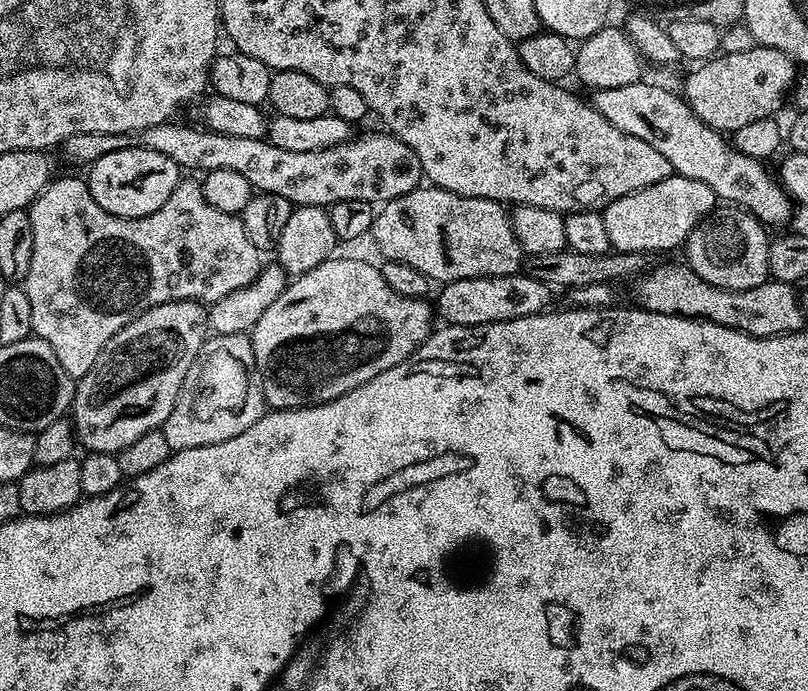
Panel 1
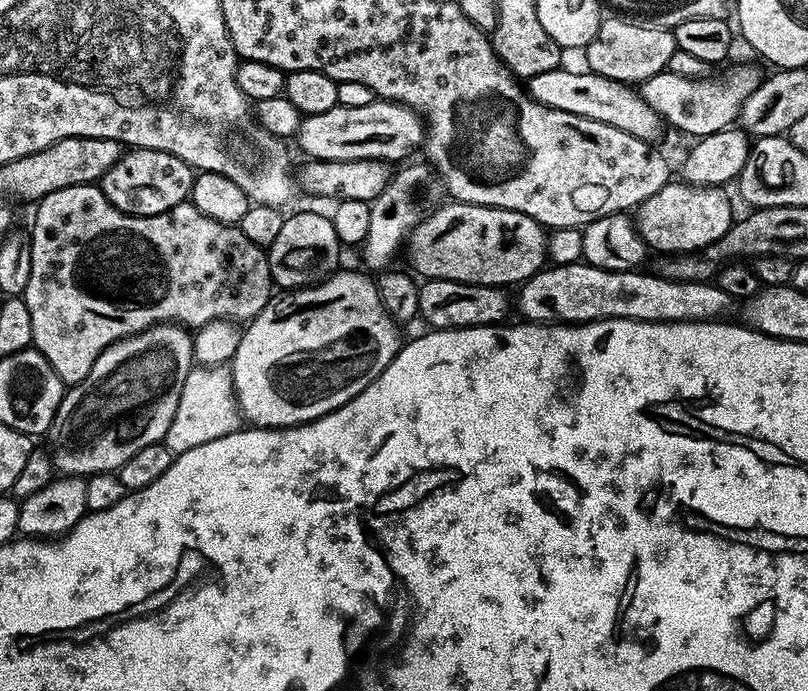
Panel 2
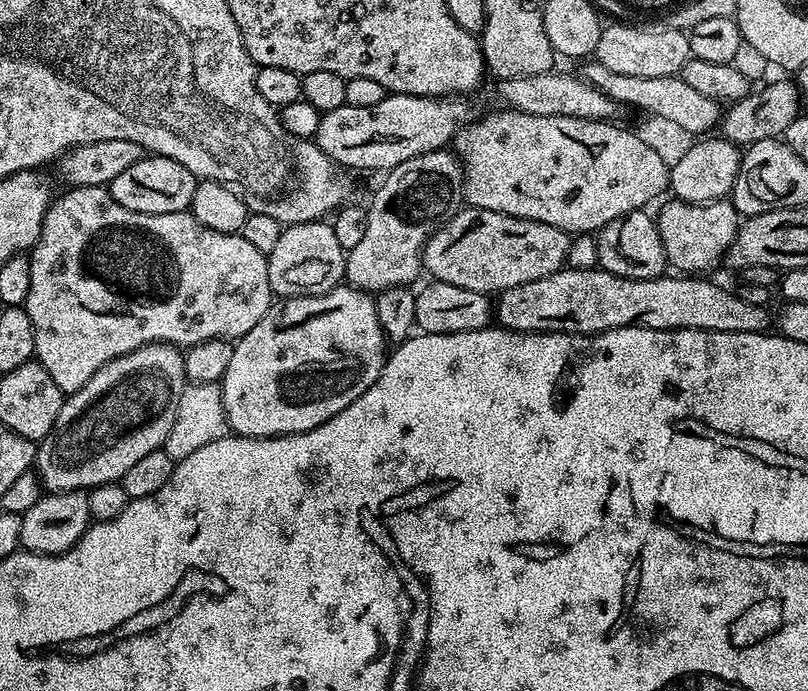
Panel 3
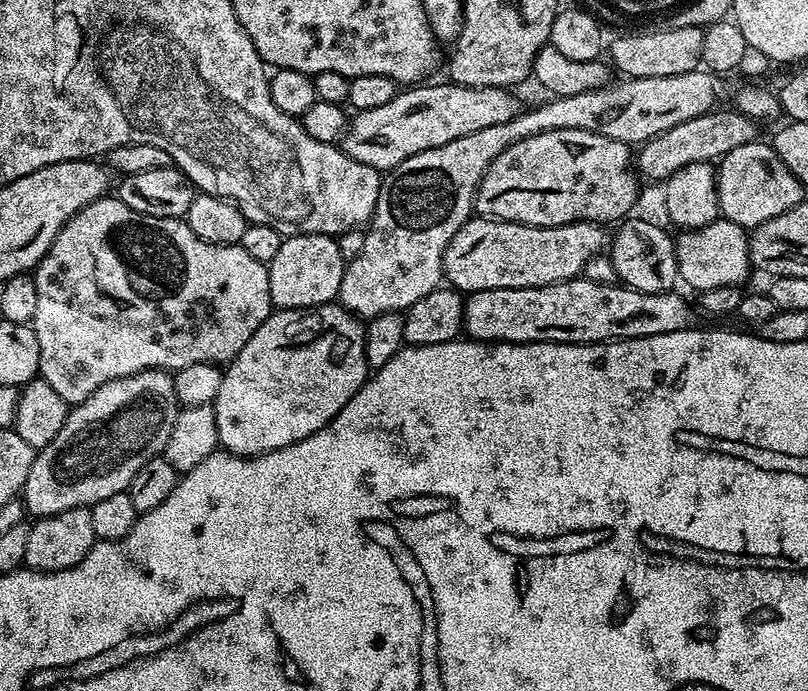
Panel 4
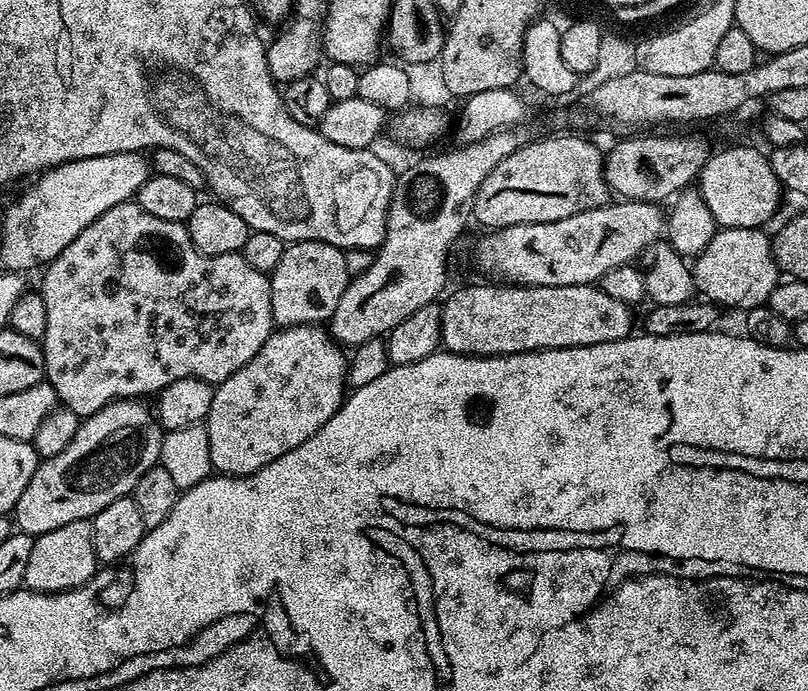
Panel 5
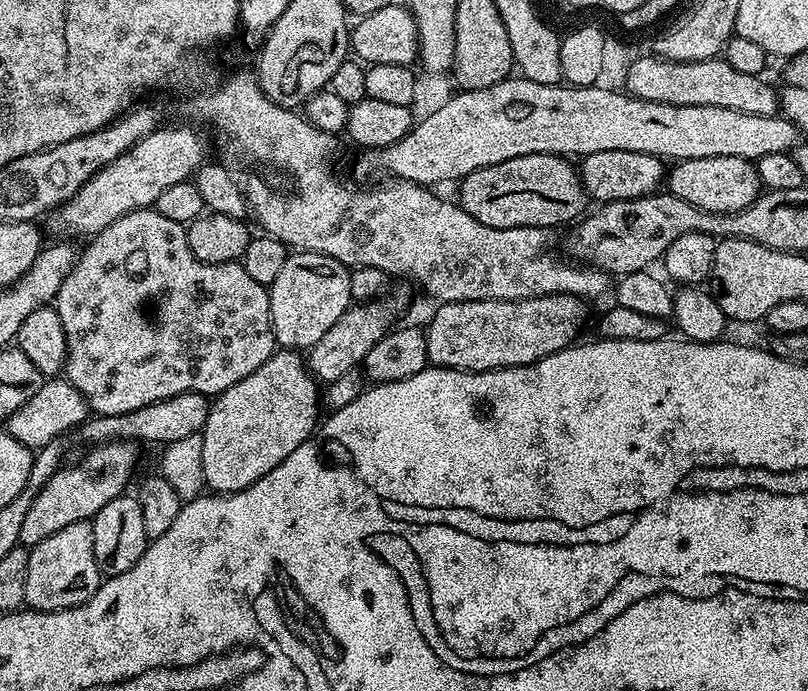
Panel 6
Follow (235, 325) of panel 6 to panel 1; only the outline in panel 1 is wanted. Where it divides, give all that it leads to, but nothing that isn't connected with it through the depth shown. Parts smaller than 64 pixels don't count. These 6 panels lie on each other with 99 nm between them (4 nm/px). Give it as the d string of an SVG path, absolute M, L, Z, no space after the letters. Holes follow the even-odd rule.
M64 176L61 180L53 179L47 188L42 189L40 195L32 201L27 213L30 218L30 226L34 226L34 258L30 258L30 270L22 287L30 298L30 307L34 309L32 331L39 339L46 341L50 350L54 350L54 354L58 354L58 362L62 362L62 370L66 370L66 374L73 378L85 376L94 366L94 362L98 362L98 354L102 354L106 342L110 342L110 338L114 338L114 334L118 334L118 330L122 330L127 324L134 322L134 318L138 318L146 310L175 300L195 300L205 306L210 306L214 302L226 298L228 294L234 294L236 290L245 288L260 273L262 267L262 253L254 246L254 242L250 242L244 229L243 219L230 212L214 210L214 206L210 206L210 202L206 202L204 186L199 179L181 179L174 194L170 194L170 198L166 198L166 202L162 202L162 206L158 210L154 210L154 214L129 218L115 216L102 210L102 206L98 206L98 202L94 202L94 198L88 192L87 183L81 177L79 180L76 176Z

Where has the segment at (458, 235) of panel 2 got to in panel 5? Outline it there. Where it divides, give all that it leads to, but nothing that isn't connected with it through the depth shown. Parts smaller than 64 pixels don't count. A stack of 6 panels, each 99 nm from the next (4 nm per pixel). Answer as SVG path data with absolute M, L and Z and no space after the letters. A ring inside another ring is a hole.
M621 199L558 222L515 224L489 231L476 244L476 264L512 286L582 286L596 284L614 266L633 263L666 232L666 212L660 204Z

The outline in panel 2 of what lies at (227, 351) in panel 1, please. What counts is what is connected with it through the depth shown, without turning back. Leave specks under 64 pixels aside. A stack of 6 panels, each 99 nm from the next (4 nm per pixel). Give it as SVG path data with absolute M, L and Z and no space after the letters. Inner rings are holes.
M194 366L186 374L182 398L170 430L166 430L162 443L174 454L194 450L206 442L214 442L226 434L237 431L242 424L242 409L238 403L232 369L228 366Z

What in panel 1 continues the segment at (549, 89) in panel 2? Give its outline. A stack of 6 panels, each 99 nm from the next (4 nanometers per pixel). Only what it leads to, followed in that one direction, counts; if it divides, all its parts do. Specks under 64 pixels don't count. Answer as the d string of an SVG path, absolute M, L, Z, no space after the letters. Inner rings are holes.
M644 83L599 89L595 93L594 107L618 130L654 146L654 150L670 162L675 175L706 182L721 201L733 200L736 203L733 205L751 212L761 224L784 224L791 218L792 197L785 192L779 179L764 169L761 161L736 151L716 129L707 128L677 93L676 97L656 84Z

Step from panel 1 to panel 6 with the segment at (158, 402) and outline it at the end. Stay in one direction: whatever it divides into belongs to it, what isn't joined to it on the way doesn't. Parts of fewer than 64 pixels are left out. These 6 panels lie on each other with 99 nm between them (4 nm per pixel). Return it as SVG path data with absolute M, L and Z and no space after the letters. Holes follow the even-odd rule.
M109 438L87 449L84 461L77 468L61 467L38 490L34 502L26 510L26 518L22 518L22 534L20 544L31 546L42 542L42 538L50 538L50 534L58 534L62 526L70 526L70 522L91 521L93 516L114 498L125 491L128 479L136 468L137 445L128 438Z

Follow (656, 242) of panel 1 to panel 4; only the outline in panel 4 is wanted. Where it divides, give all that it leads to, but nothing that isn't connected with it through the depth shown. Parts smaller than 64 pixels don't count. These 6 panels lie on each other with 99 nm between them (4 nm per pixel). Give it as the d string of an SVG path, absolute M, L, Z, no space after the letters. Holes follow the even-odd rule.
M723 218L701 228L689 228L675 237L676 261L680 280L696 288L697 293L714 290L718 286L740 286L750 271L749 233L741 224Z

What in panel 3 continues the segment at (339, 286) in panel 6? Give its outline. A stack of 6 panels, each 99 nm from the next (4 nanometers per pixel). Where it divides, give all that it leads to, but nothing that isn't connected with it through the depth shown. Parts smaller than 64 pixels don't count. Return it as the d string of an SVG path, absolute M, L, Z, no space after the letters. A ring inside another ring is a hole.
M324 220L287 225L274 250L266 255L270 286L280 298L322 296L337 287L346 276L346 249L338 246L338 237L334 235L331 223Z

